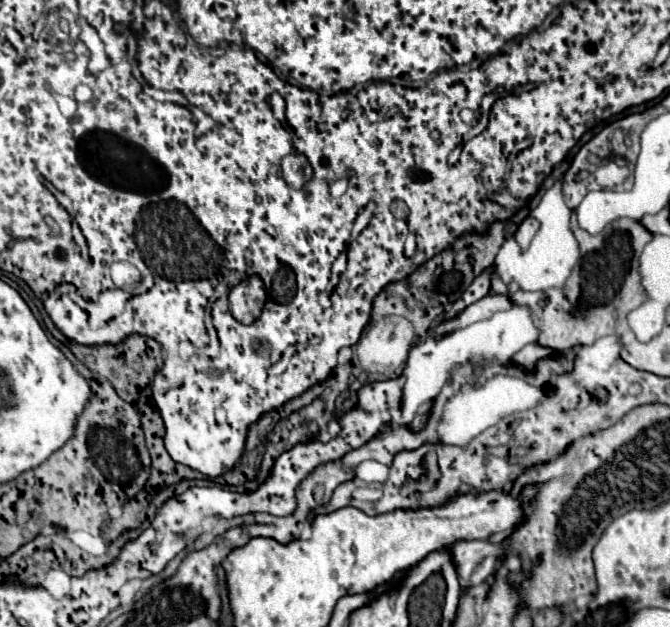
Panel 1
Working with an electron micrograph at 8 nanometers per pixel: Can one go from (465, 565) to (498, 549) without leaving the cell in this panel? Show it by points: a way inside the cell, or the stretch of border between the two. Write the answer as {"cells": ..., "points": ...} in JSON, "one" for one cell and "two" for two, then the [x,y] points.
{"cells":"one","points":[[476,556]]}

